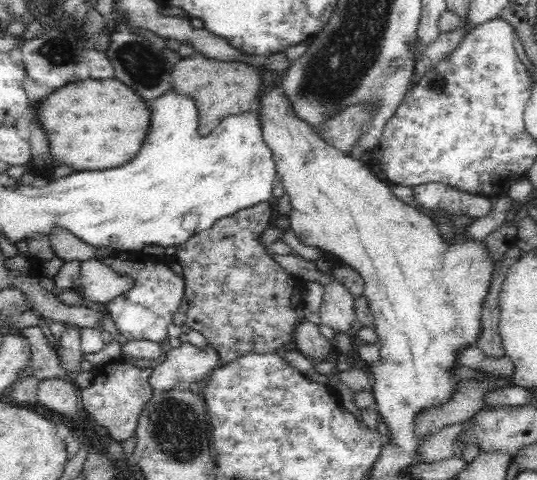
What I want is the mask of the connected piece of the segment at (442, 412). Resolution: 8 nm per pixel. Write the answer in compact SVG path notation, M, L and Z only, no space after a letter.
M489 371L477 372L480 373L481 379L473 377L458 381L458 389L448 397L446 403L440 403L440 405L434 405L434 407L426 407L426 409L422 409L420 413L414 415L414 436L419 439L419 442L428 439L432 433L438 433L446 426L468 421L480 407L485 405L488 393L514 385L510 375L489 373Z

